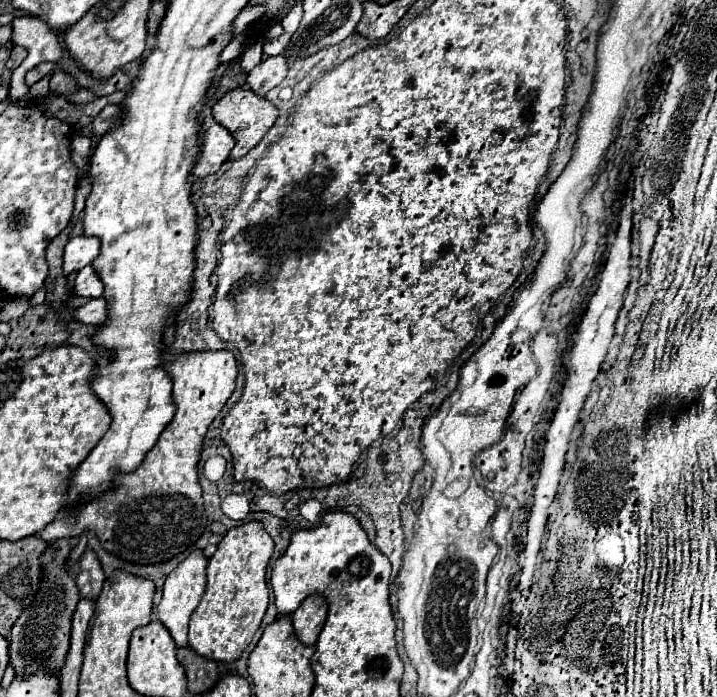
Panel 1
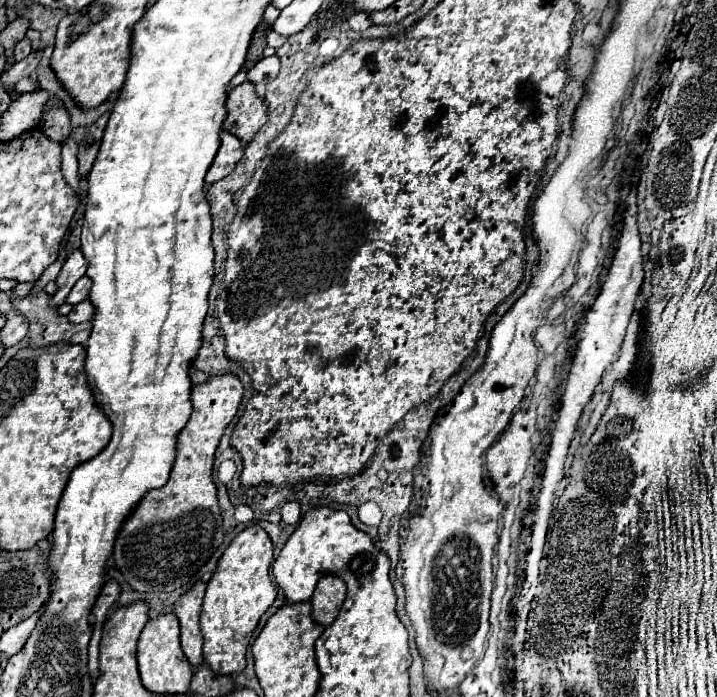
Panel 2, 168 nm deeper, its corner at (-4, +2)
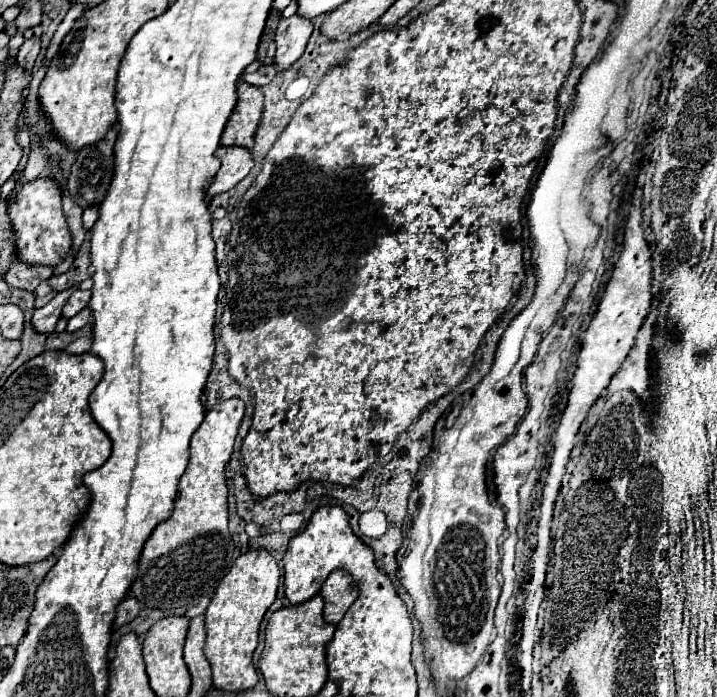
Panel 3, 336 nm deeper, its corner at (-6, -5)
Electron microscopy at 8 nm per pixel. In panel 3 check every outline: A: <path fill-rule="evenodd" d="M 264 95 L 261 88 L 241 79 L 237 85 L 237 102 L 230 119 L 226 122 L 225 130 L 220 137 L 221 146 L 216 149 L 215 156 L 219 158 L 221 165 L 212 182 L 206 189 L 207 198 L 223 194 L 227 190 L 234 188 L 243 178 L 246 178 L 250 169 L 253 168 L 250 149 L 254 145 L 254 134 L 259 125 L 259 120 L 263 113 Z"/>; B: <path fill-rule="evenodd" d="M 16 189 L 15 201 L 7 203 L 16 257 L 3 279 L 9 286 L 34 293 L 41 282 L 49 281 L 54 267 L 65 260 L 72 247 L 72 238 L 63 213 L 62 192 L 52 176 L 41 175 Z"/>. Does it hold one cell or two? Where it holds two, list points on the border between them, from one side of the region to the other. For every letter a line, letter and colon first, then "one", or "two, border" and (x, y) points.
A: two, border (221, 146), (240, 145), (249, 149)
B: two, border (16, 256), (27, 263), (46, 264), (53, 267)

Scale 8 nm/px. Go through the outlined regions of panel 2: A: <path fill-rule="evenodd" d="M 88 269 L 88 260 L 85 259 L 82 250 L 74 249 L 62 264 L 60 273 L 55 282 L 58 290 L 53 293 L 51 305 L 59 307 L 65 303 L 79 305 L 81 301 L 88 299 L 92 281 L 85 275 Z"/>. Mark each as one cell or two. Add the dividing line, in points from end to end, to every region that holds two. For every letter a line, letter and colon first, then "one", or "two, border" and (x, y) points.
A: two, border (84, 273), (73, 284), (65, 300)

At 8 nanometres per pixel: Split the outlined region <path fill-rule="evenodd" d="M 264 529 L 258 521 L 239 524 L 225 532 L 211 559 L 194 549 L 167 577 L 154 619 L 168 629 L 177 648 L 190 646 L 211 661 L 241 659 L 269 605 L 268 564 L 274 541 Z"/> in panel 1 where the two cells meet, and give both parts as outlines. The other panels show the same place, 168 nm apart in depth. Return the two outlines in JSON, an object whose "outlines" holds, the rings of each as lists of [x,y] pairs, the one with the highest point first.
{"outlines":[[[[250,521],[227,530],[216,553],[209,559],[205,591],[190,616],[188,633],[189,646],[206,659],[228,663],[240,660],[260,627],[269,605],[268,564],[274,554],[274,541],[264,529],[262,523]]],[[[192,550],[191,554],[177,567],[172,574],[167,577],[162,592],[162,600],[157,607],[157,614],[154,619],[160,621],[170,632],[177,648],[186,648],[189,646],[189,621],[194,609],[198,607],[200,598],[205,591],[207,579],[207,559],[202,550]]]]}

